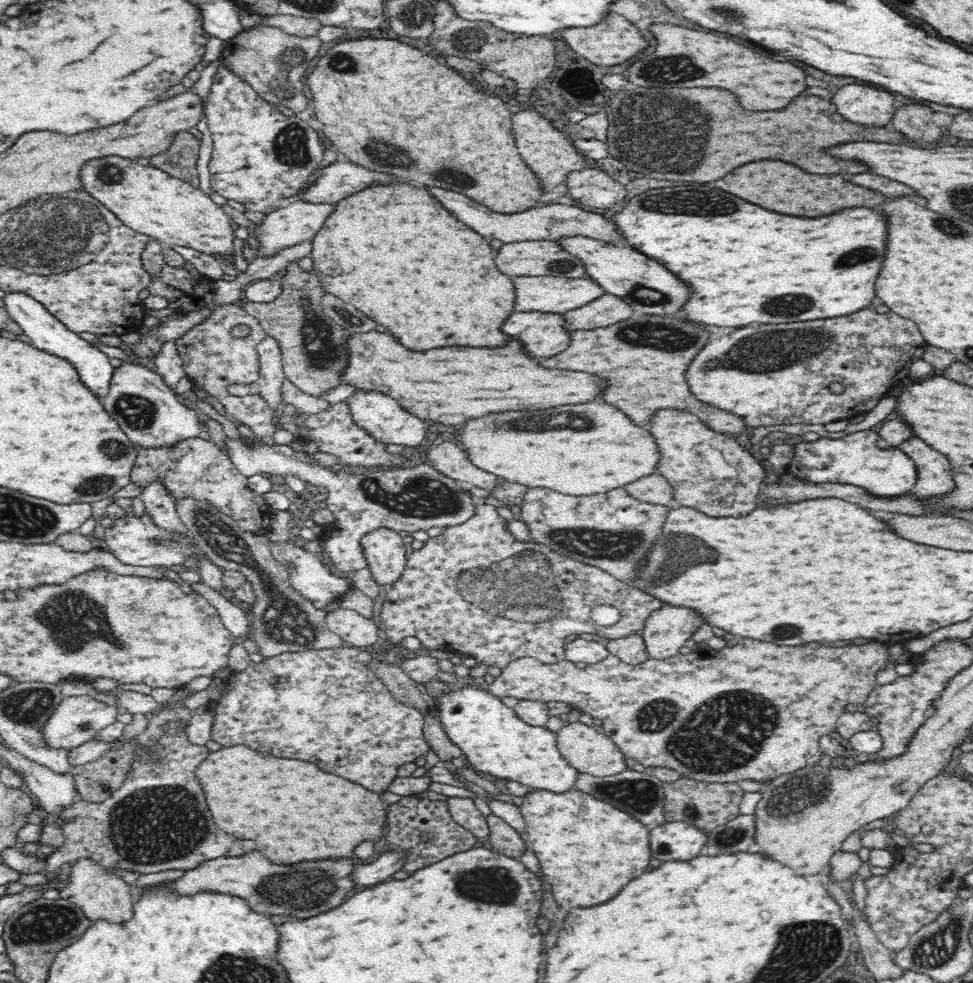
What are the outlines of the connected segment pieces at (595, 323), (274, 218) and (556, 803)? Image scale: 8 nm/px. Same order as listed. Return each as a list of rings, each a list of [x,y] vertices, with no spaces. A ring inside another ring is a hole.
[[[604,293],[604,296],[581,306],[580,310],[571,310],[560,316],[565,332],[574,330],[594,330],[600,326],[610,326],[624,318],[632,316],[632,308],[620,298]]]
[[[300,201],[290,204],[287,208],[280,208],[270,212],[262,220],[260,226],[255,226],[256,231],[254,234],[256,240],[258,240],[258,257],[280,258],[280,254],[284,254],[286,250],[311,241],[316,232],[320,231],[320,226],[324,224],[324,220],[330,212],[332,212],[332,206],[312,206]]]
[[[576,788],[564,791],[537,789],[520,800],[526,840],[540,860],[554,898],[566,910],[606,902],[648,866],[646,825],[631,814]]]

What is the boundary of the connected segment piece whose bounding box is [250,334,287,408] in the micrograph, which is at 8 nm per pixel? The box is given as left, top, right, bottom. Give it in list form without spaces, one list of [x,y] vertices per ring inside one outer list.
[[[266,334],[257,349],[261,362],[260,378],[254,384],[250,383],[250,386],[256,388],[256,392],[264,394],[264,398],[272,402],[272,408],[280,408],[280,388],[287,378],[280,343],[274,336]]]

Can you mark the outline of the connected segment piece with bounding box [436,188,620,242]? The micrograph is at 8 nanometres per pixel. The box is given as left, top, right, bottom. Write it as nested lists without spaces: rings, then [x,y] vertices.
[[[436,188],[436,194],[440,194],[440,200],[446,206],[452,206],[452,210],[456,210],[456,216],[462,222],[468,222],[468,226],[472,226],[476,232],[480,232],[484,236],[498,238],[502,242],[526,240],[552,241],[554,238],[562,238],[562,236],[570,234],[600,238],[604,242],[618,242],[620,240],[620,234],[616,234],[616,230],[612,230],[612,223],[608,216],[585,212],[574,206],[550,204],[550,206],[542,206],[542,208],[529,207],[528,210],[521,211],[520,214],[496,214],[496,212],[488,210],[486,206],[480,206],[480,204],[472,202],[464,194],[456,194],[456,192],[448,192],[448,190],[440,190],[440,188]]]

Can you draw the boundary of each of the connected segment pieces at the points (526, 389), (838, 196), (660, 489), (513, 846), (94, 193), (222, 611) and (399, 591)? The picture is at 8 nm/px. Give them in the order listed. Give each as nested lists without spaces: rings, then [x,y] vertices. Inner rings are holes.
[[[360,332],[350,334],[344,340],[344,348],[348,352],[348,364],[343,364],[344,372],[338,374],[342,384],[354,386],[362,392],[379,392],[396,398],[406,410],[422,419],[442,422],[442,424],[462,424],[470,416],[486,414],[488,410],[530,410],[530,408],[548,408],[560,404],[576,404],[588,402],[592,394],[598,394],[596,382],[592,382],[590,374],[572,372],[572,370],[546,370],[532,362],[532,358],[524,358],[520,354],[520,346],[516,342],[508,342],[498,348],[472,348],[472,346],[448,346],[426,352],[412,352],[400,344],[396,336],[386,332]]]
[[[762,160],[752,162],[748,166],[740,166],[740,170],[732,170],[732,174],[724,176],[716,182],[716,188],[730,192],[746,202],[762,206],[766,210],[790,216],[804,216],[804,218],[820,218],[830,216],[848,208],[874,208],[882,202],[882,198],[866,188],[854,186],[846,182],[842,176],[818,176],[808,174],[792,164],[776,162],[776,160]]]
[[[650,474],[626,486],[626,492],[642,502],[668,504],[672,500],[672,488],[660,474]]]
[[[487,816],[488,836],[491,848],[513,859],[518,859],[525,851],[524,840],[515,828],[512,828],[499,816]]]
[[[102,156],[88,160],[80,168],[80,182],[97,202],[100,202],[107,210],[110,210],[125,226],[134,231],[148,235],[150,238],[160,240],[162,244],[188,246],[206,255],[228,255],[234,251],[232,241],[235,238],[230,216],[218,206],[208,194],[201,189],[176,178],[164,170],[156,170],[154,166],[142,166],[130,158],[120,156]]]
[[[188,582],[192,592],[206,599],[218,612],[222,624],[230,631],[233,636],[240,637],[248,632],[248,620],[246,613],[238,606],[228,601],[222,592],[212,588],[205,582]]]
[[[479,502],[475,505],[475,513],[472,515],[472,518],[469,518],[466,522],[459,525],[449,525],[440,535],[430,537],[419,550],[407,550],[404,572],[400,575],[400,578],[392,584],[392,588],[386,592],[384,602],[382,602],[382,608],[380,608],[382,630],[386,632],[386,636],[392,640],[392,644],[394,644],[396,650],[398,650],[404,658],[413,659],[419,657],[422,652],[440,650],[440,652],[468,654],[478,659],[483,665],[496,666],[496,668],[501,670],[506,668],[508,663],[512,662],[512,660],[524,657],[534,658],[537,661],[543,662],[545,665],[556,664],[565,659],[564,642],[566,642],[566,636],[570,636],[570,634],[580,635],[586,632],[588,634],[596,634],[600,637],[605,637],[609,640],[626,638],[634,635],[637,630],[642,630],[646,626],[647,620],[651,617],[651,614],[662,610],[662,607],[665,605],[644,594],[642,591],[632,588],[626,581],[616,578],[608,571],[575,561],[573,558],[565,557],[544,545],[537,545],[532,541],[516,541],[506,528],[505,522],[506,520],[498,515],[493,505]],[[604,605],[618,609],[620,613],[620,622],[615,622],[612,626],[602,626],[593,619],[591,612],[594,608]],[[410,636],[420,640],[420,650],[410,650],[410,648],[405,648],[402,645],[402,640],[406,640],[406,638],[410,638]]]

